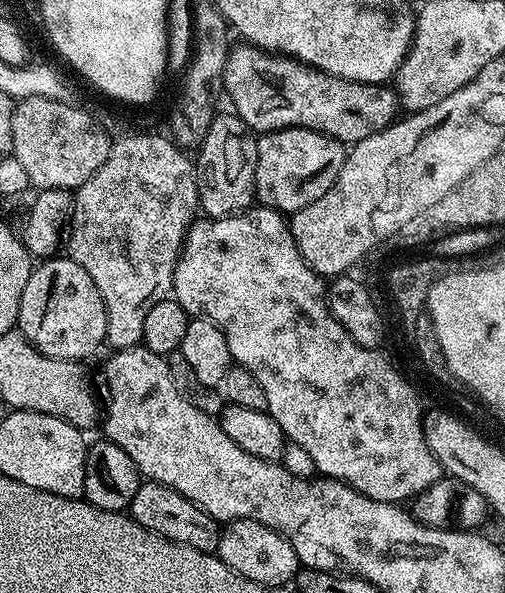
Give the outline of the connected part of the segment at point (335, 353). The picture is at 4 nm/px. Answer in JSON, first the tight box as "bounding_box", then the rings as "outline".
{"bounding_box":[172,206,444,505],"outline":[[[251,206],[245,212],[235,212],[233,216],[195,219],[185,231],[182,252],[174,267],[172,296],[180,306],[184,306],[184,310],[190,313],[191,317],[205,318],[216,326],[220,326],[228,342],[231,361],[239,368],[246,368],[252,374],[252,378],[260,382],[260,386],[264,389],[264,398],[268,398],[266,411],[272,418],[276,418],[276,422],[280,422],[280,430],[286,436],[287,441],[301,446],[310,455],[315,469],[323,477],[340,480],[373,500],[396,505],[406,502],[402,500],[413,501],[420,493],[427,492],[436,481],[442,479],[444,475],[442,466],[432,454],[426,441],[424,411],[422,412],[422,404],[418,401],[413,386],[394,369],[393,362],[386,357],[386,354],[377,348],[360,346],[348,334],[348,330],[344,330],[344,326],[336,322],[336,318],[330,313],[327,281],[319,276],[310,267],[310,263],[302,257],[290,233],[287,217],[277,208]]]}

